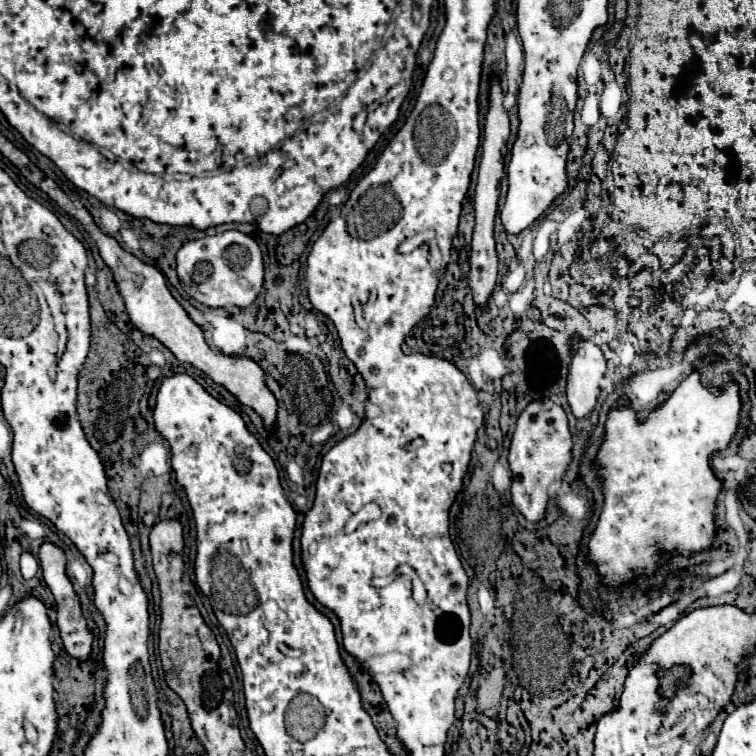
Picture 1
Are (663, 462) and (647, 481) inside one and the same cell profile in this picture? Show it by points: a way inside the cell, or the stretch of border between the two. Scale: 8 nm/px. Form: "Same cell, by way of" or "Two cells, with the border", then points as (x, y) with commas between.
Same cell, by way of (660, 475)

